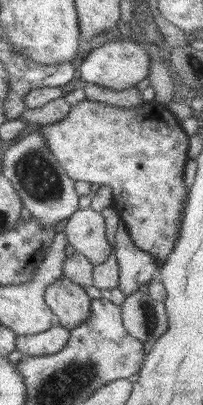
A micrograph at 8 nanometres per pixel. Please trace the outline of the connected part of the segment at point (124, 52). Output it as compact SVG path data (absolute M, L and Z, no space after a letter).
M125 37L121 40L107 42L103 47L87 54L79 69L80 79L87 83L95 83L100 87L106 87L107 90L129 89L150 74L150 61L149 53L141 48L138 42Z

